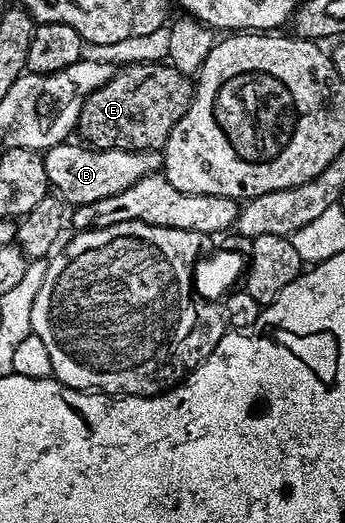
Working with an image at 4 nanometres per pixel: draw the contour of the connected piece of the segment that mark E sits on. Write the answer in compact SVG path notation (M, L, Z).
M136 62L115 69L112 80L84 100L84 108L80 108L80 120L77 133L83 134L85 145L96 150L152 150L161 151L166 145L168 136L176 124L180 124L180 116L188 112L194 99L195 83L185 74L181 74L174 66L161 62Z

